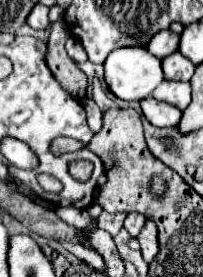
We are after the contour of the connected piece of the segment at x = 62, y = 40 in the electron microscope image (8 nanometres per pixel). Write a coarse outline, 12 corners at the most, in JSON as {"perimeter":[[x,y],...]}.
{"perimeter":[[64,21],[50,25],[48,65],[76,99],[87,77],[66,55],[70,37]]}

